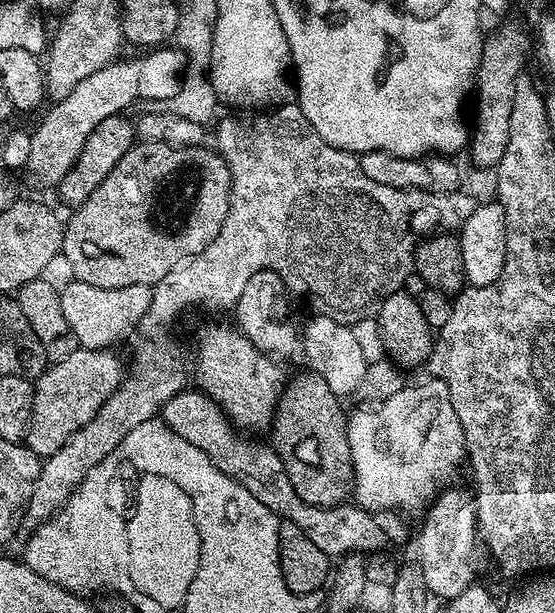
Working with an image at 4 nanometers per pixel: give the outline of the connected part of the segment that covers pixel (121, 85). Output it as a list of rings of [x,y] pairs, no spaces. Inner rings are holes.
[[[173,46],[155,48],[135,60],[112,62],[69,92],[65,99],[52,103],[36,130],[30,133],[31,147],[21,170],[26,184],[35,190],[56,189],[76,161],[85,139],[106,118],[126,111],[135,100],[167,100],[178,95],[187,68],[186,53]]]

